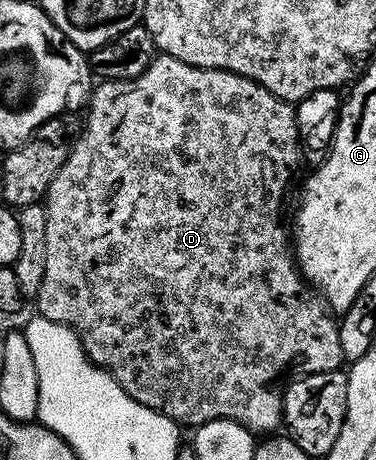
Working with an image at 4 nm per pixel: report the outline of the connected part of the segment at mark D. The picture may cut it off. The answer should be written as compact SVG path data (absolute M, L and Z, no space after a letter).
M164 53L154 57L139 77L106 79L96 85L89 99L85 132L71 143L63 169L55 173L55 181L51 181L43 200L47 213L47 269L35 300L36 314L77 332L90 363L104 367L135 401L174 419L178 425L196 429L207 421L234 419L254 433L276 432L276 427L280 428L283 423L283 395L273 386L284 377L288 367L298 367L301 375L340 371L343 367L338 320L326 307L324 299L301 278L291 254L287 227L285 231L281 224L281 202L285 199L289 178L297 162L303 159L294 104L275 97L275 93L263 89L263 85L253 79L230 71L187 65Z

